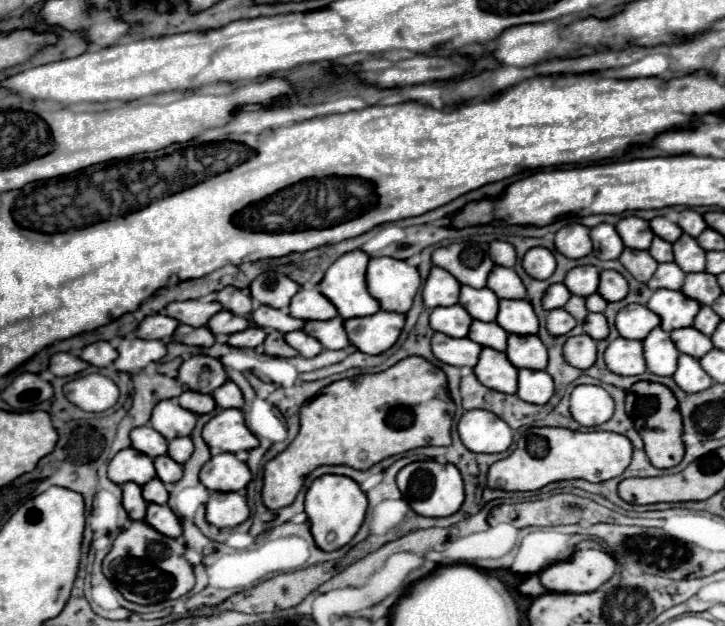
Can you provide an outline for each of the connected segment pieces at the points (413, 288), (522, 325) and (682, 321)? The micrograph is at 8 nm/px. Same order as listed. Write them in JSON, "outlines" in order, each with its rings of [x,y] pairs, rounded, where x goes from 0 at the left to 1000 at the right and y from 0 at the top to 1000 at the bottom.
{"outlines":[[[[538,409],[513,412],[508,422],[508,463],[535,498],[563,498],[579,460],[579,438],[560,415]]],[[[690,479],[690,498],[684,514],[701,534],[739,534],[742,508],[728,479]]],[[[919,460],[905,463],[891,489],[913,508],[910,521],[919,530],[954,521],[957,505],[966,495],[966,482],[943,473],[935,463],[919,463]]]]}

